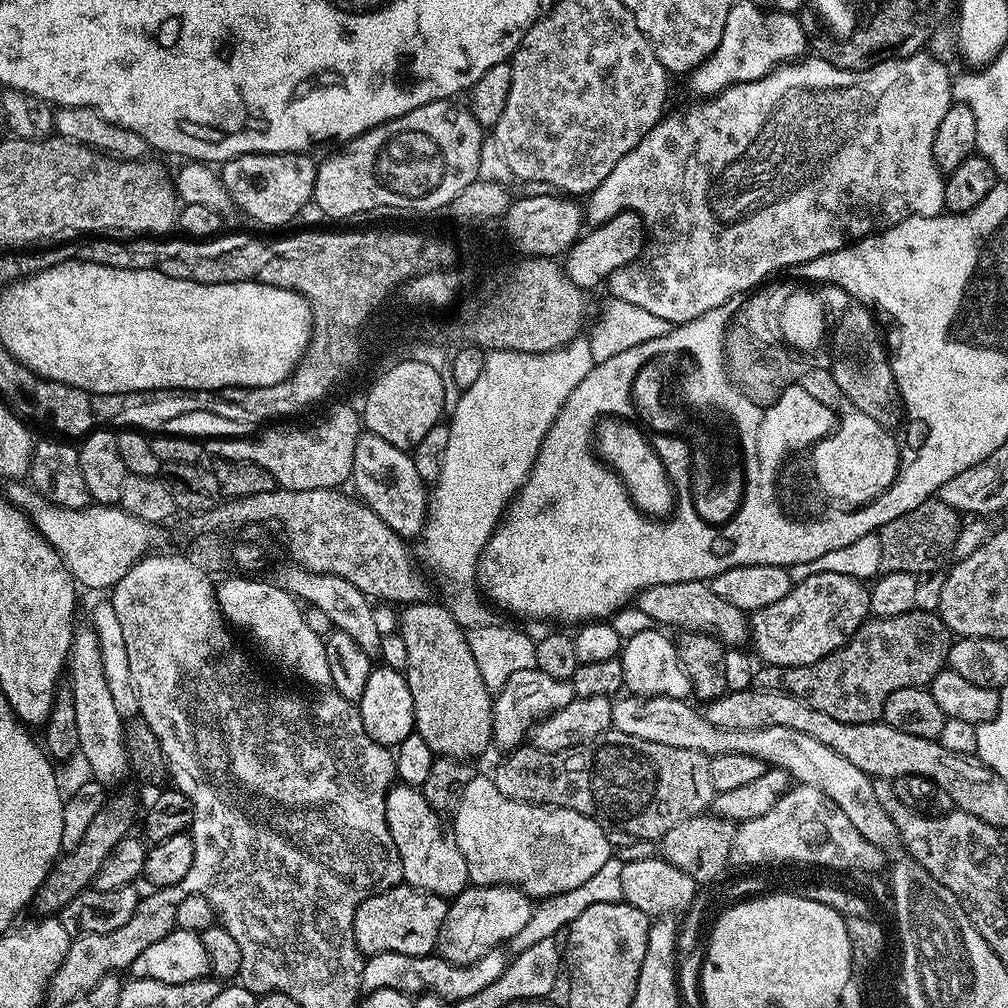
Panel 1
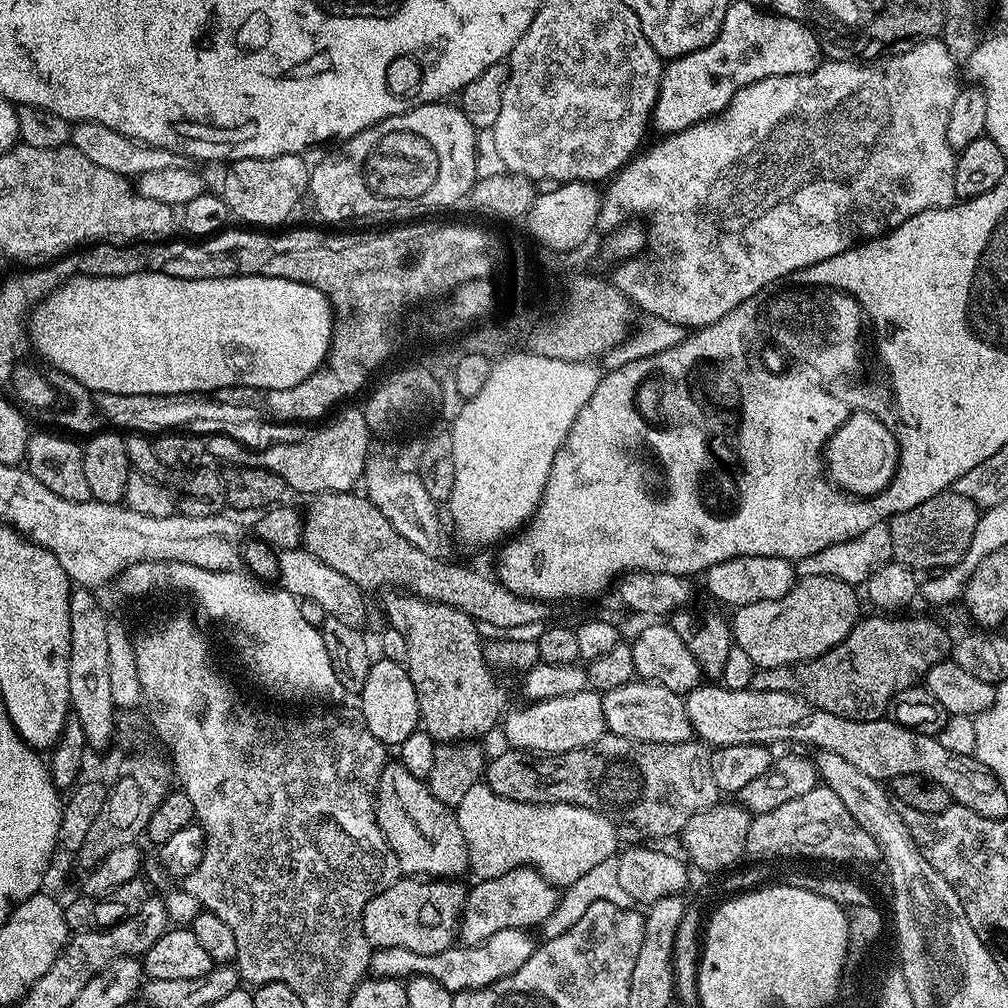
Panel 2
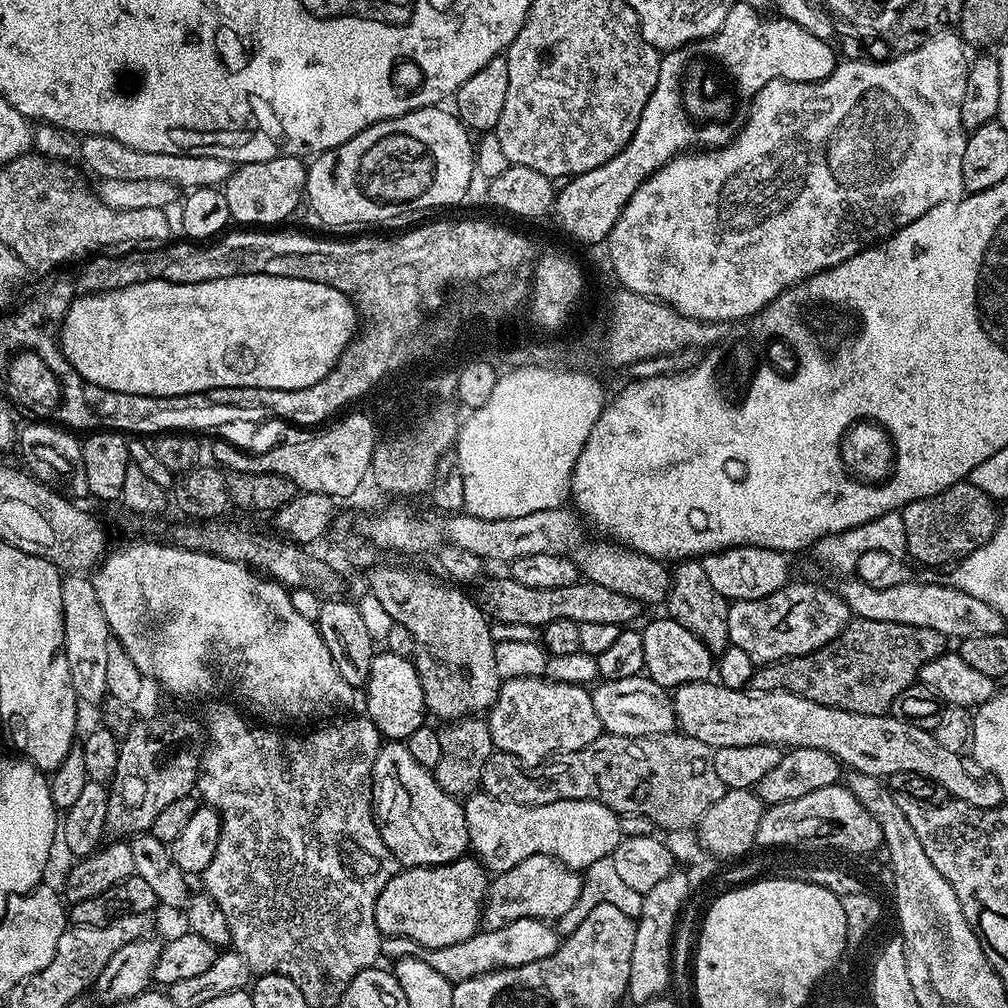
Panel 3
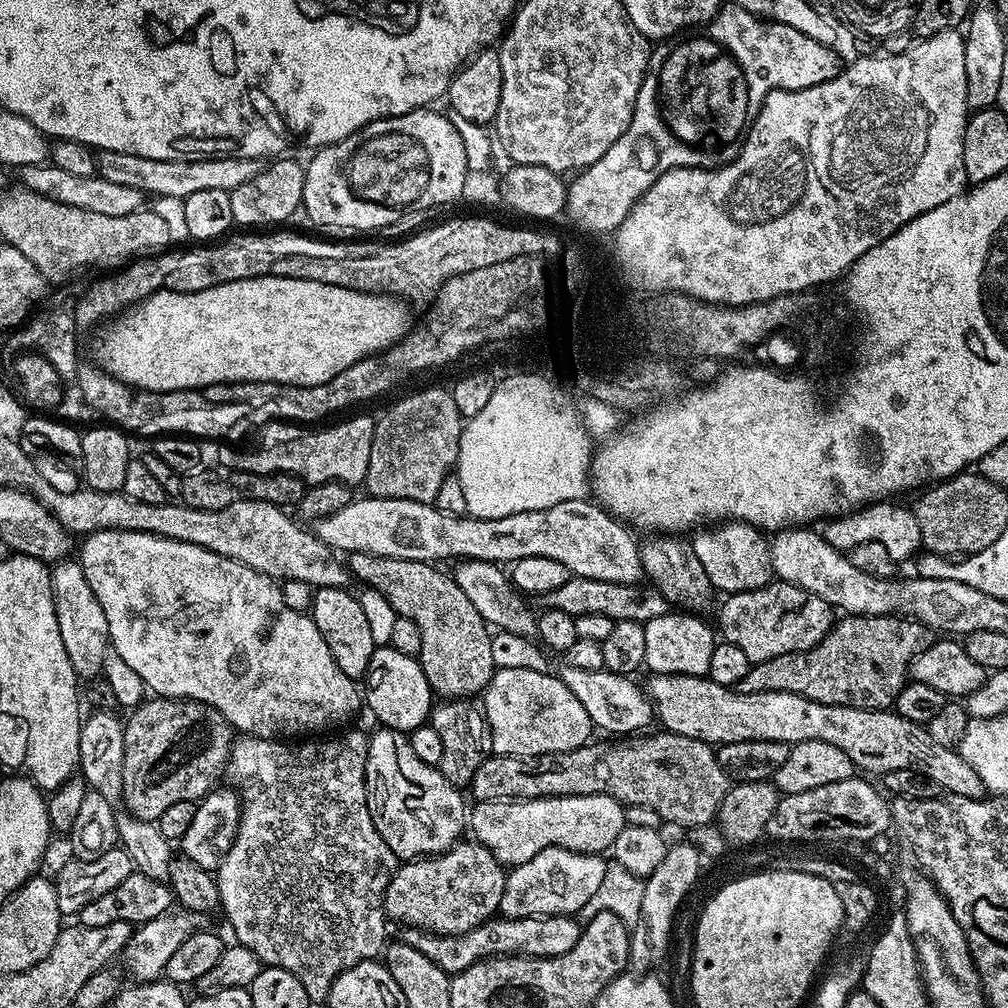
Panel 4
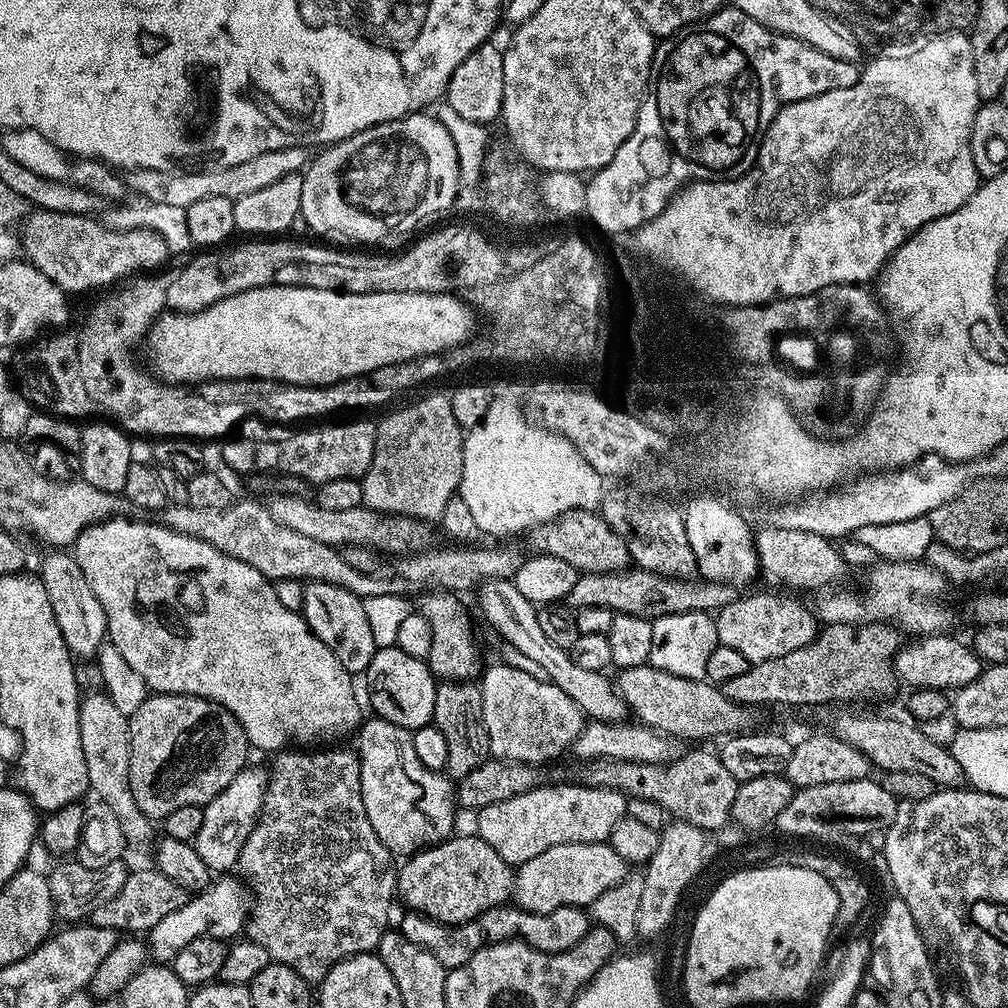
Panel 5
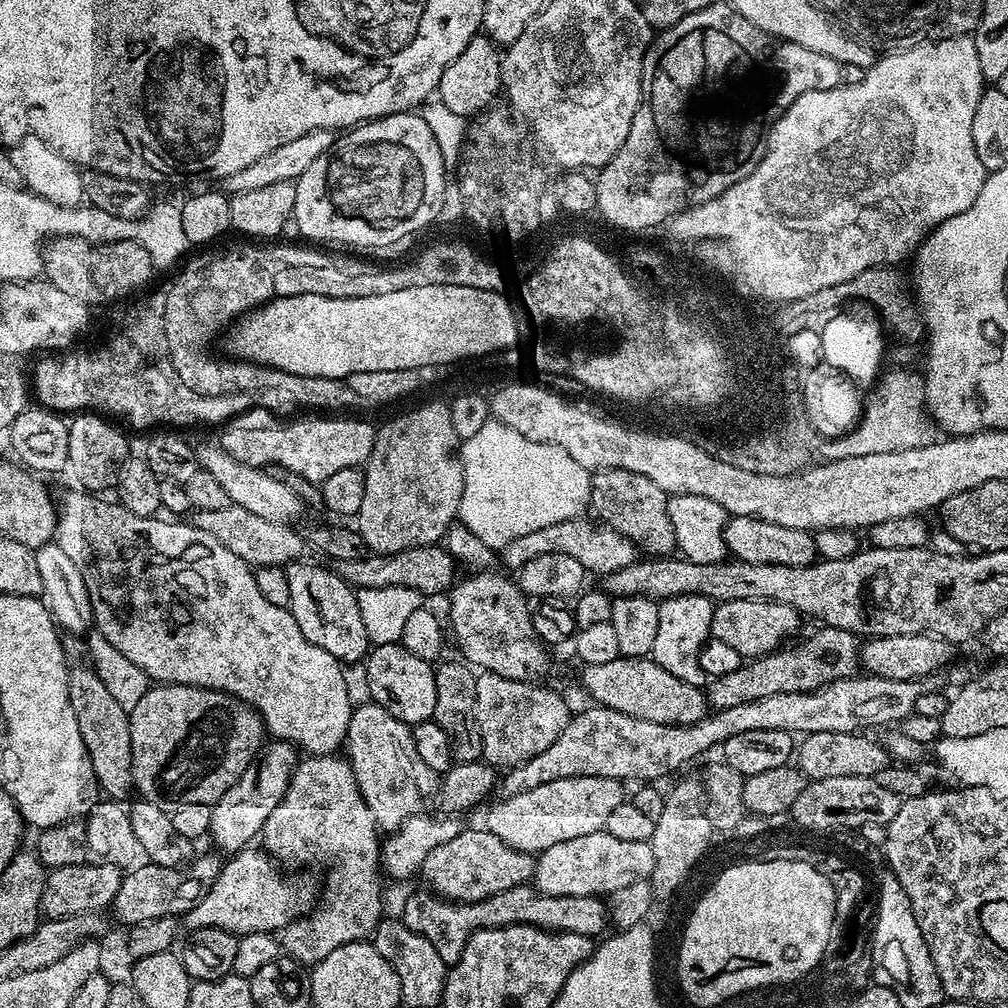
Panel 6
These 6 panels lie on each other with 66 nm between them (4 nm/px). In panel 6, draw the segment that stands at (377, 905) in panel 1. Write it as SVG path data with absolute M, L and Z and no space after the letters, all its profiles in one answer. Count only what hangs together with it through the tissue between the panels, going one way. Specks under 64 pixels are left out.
M465 827L450 842L442 842L430 850L426 862L422 862L419 875L437 896L458 904L478 902L502 890L510 890L519 884L527 884L536 875L536 861L531 852L516 852L502 838L490 834L483 827Z

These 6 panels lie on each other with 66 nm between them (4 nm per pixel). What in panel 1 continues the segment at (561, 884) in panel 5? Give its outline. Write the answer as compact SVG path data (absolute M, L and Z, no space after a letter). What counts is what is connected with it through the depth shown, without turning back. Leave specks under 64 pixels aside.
M477 884L469 886L449 903L448 917L440 931L439 955L455 964L469 964L491 948L512 941L514 934L530 922L534 909L533 897L514 884Z

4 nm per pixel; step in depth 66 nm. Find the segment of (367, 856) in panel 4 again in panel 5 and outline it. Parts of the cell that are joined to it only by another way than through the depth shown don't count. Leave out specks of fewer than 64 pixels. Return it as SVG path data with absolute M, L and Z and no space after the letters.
M328 746L323 750L285 750L273 759L276 761L270 764L268 793L264 796L264 811L260 813L260 819L256 821L254 830L242 846L238 865L239 875L246 881L254 897L250 904L246 925L247 939L265 947L269 961L290 966L290 970L302 974L302 978L309 982L324 980L333 966L348 956L357 956L360 952L372 952L379 949L382 934L389 927L388 911L392 908L392 896L394 900L397 895L398 868L395 863L392 865L393 853L388 851L387 846L378 838L378 834L374 834L374 826L370 826L370 818L366 818L366 806L362 806L360 759L356 757L351 747L340 747L344 746Z

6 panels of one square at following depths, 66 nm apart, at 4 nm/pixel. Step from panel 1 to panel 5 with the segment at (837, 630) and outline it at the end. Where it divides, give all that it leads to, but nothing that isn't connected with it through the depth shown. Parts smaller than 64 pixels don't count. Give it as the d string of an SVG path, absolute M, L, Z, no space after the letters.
M756 592L753 596L737 595L734 602L719 609L714 616L721 644L738 650L749 665L782 658L798 646L806 646L816 637L818 621L815 611L796 596L783 596L780 592Z

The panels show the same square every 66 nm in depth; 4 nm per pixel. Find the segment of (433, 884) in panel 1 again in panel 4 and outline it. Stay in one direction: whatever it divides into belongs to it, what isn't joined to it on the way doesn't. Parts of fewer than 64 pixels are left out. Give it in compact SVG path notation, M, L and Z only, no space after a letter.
M377 727L376 733L368 736L366 754L366 778L364 789L368 799L368 813L386 846L396 855L397 861L407 862L425 856L437 856L447 848L452 848L461 839L460 831L466 828L466 804L460 797L461 789L440 773L439 767L422 762L414 754L408 736L393 728Z

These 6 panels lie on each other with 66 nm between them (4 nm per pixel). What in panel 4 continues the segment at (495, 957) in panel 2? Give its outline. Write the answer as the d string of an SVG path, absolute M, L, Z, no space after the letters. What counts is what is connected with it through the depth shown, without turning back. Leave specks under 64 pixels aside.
M497 915L495 918L474 926L474 930L466 930L457 936L439 936L437 932L423 932L421 928L407 926L399 929L399 943L406 946L414 946L421 954L426 954L438 970L449 974L455 974L474 966L474 962L487 960L490 956L557 956L566 954L566 950L574 950L574 942L578 942L582 924L575 915L570 916L531 916L530 918L510 918L509 916Z

